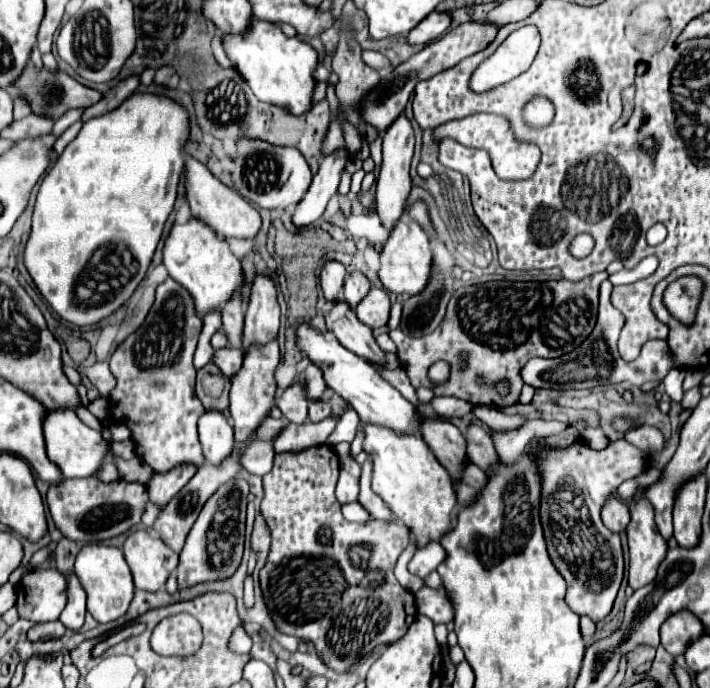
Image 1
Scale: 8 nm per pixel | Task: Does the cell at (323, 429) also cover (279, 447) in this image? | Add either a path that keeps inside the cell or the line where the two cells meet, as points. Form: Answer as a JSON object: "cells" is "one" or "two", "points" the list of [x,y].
{"cells":"one","points":[[291,440]]}

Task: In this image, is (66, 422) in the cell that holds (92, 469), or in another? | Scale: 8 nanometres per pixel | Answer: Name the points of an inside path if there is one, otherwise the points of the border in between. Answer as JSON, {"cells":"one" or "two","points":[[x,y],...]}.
{"cells":"one","points":[[75,447]]}

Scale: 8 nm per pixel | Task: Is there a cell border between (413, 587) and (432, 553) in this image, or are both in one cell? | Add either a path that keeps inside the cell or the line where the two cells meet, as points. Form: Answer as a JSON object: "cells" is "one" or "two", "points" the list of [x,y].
{"cells":"two","points":[[418,548],[412,559],[410,559],[410,563],[408,563],[408,571],[412,575],[416,575],[424,580]]}

